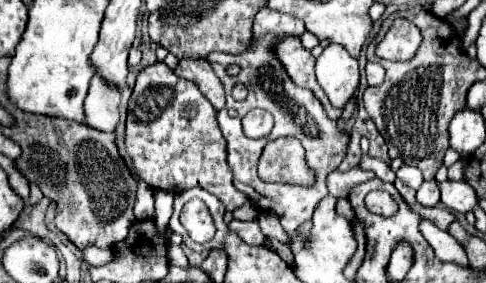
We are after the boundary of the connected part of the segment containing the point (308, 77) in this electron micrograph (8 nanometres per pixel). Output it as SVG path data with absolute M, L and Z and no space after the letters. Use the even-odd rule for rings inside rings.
M286 38L284 42L278 42L276 44L276 54L280 58L280 62L286 66L286 72L290 74L292 82L298 84L298 86L304 86L308 90L312 90L316 94L316 98L322 102L328 118L334 118L338 120L340 118L340 110L336 110L328 96L324 94L324 90L320 88L320 84L316 82L316 76L314 76L314 64L316 64L316 58L310 54L310 50L306 50L300 42L300 38Z

